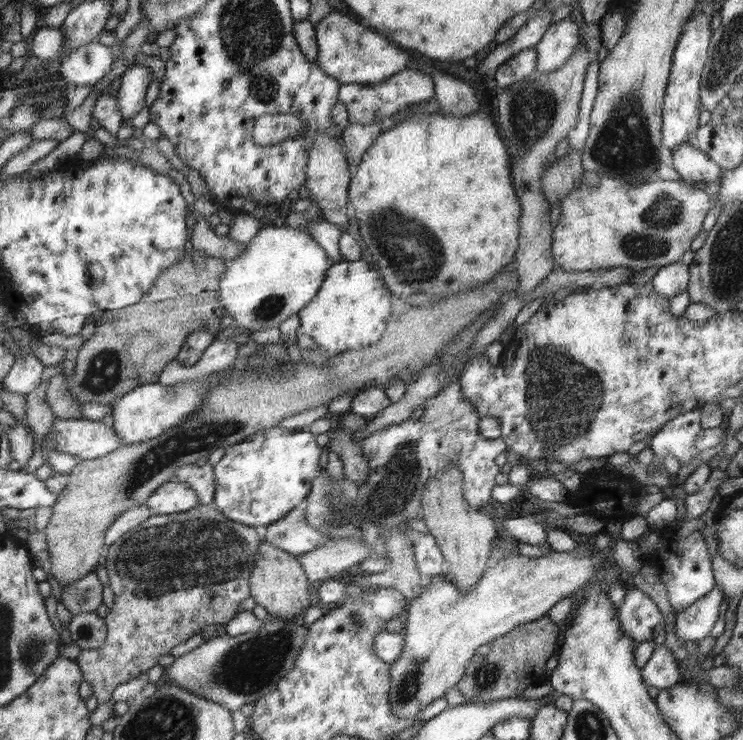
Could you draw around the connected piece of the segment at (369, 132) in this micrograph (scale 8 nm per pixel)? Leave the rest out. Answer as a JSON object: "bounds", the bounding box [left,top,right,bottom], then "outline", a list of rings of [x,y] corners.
{"bounds":[341,120,382,179],"outline":[[[378,120],[371,124],[348,124],[344,128],[341,138],[346,151],[351,179],[358,171],[358,164],[362,161],[364,153],[380,135],[381,124],[382,121]]]}

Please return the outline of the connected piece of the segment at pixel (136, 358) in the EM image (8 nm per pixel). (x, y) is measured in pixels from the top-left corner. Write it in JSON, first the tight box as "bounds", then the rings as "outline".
{"bounds":[66,248,227,405],"outline":[[[190,248],[190,252],[180,263],[162,273],[140,302],[100,315],[96,321],[94,335],[78,349],[73,374],[66,376],[68,391],[79,403],[98,401],[100,404],[110,405],[133,388],[158,383],[163,368],[172,360],[178,359],[179,352],[194,332],[206,330],[215,337],[221,332],[221,319],[227,316],[227,309],[218,295],[224,272],[227,272],[224,259],[204,255],[204,252]]]}

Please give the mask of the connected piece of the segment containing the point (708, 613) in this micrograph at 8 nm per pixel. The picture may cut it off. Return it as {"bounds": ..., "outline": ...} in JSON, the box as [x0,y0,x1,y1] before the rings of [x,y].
{"bounds":[674,585,726,644],"outline":[[[715,585],[714,590],[704,595],[704,598],[676,613],[674,632],[682,644],[686,641],[700,641],[710,635],[718,620],[720,604],[724,602],[724,598],[726,599],[726,595],[722,587]]]}

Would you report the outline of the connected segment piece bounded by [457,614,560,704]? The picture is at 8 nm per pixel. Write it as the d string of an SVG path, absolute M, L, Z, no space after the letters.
M549 614L535 620L532 623L524 623L514 630L507 632L506 635L492 641L491 650L482 657L472 658L470 666L467 667L466 673L458 683L457 690L466 696L469 704L486 703L491 701L507 700L508 698L522 699L524 688L534 686L534 684L544 684L549 682L546 678L546 661L550 656L554 656L556 644L560 636L560 626L554 623Z

